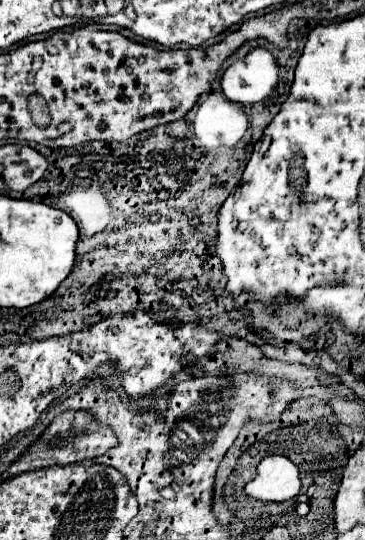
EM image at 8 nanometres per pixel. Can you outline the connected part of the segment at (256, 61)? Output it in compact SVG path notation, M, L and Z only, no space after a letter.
M259 46L247 52L247 56L241 60L235 60L221 76L221 90L225 94L225 98L229 98L231 102L239 102L239 104L255 104L255 102L263 102L265 98L269 98L279 82L279 64L273 58L273 54Z

